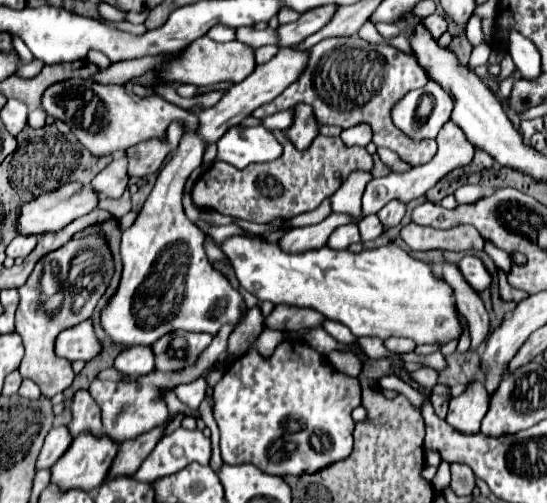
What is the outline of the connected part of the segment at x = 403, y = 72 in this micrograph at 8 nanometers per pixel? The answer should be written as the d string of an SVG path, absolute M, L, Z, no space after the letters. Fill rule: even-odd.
M358 36L328 38L310 50L308 64L298 76L298 80L292 82L278 98L256 108L252 116L262 120L290 106L308 104L312 106L314 116L318 118L318 124L340 126L340 128L368 124L372 128L372 142L376 146L390 148L404 162L412 166L420 166L430 162L430 158L436 154L436 142L432 140L412 142L410 138L406 138L392 124L390 110L404 94L426 86L426 82L428 78L412 54L404 54L388 44L368 44Z

